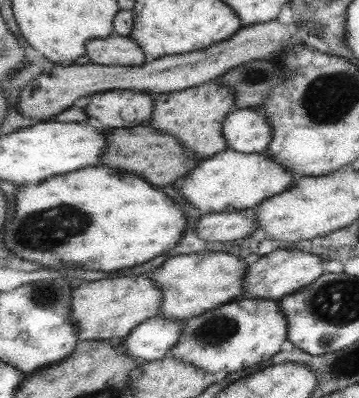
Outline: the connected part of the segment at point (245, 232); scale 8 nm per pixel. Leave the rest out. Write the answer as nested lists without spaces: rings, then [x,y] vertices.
[[[253,209],[201,215],[195,232],[201,240],[232,242],[245,239],[256,230],[256,217]]]

